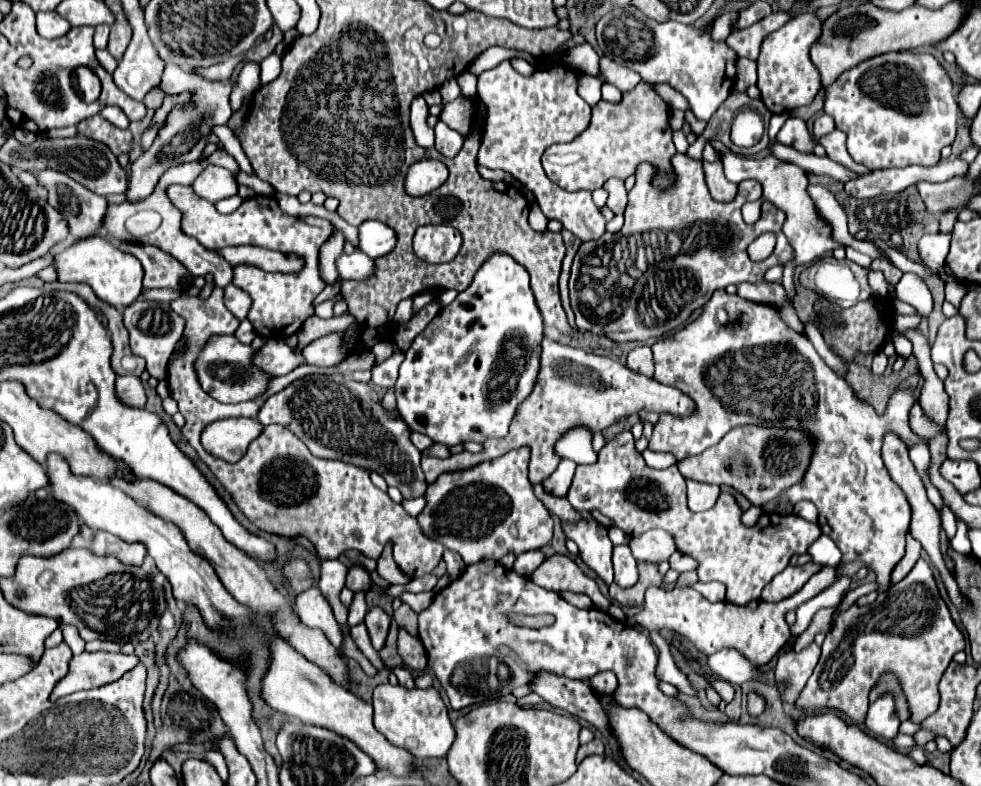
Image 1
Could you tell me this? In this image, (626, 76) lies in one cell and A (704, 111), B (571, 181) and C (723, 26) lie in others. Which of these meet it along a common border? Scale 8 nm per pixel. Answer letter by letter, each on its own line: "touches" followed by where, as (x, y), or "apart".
A: touches (623, 65)
B: touches (632, 87)
C: apart

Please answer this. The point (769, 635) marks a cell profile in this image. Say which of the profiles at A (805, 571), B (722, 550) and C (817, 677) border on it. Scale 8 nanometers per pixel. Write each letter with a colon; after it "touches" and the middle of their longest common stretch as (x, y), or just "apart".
A: touches (795, 592)
B: touches (741, 605)
C: apart

